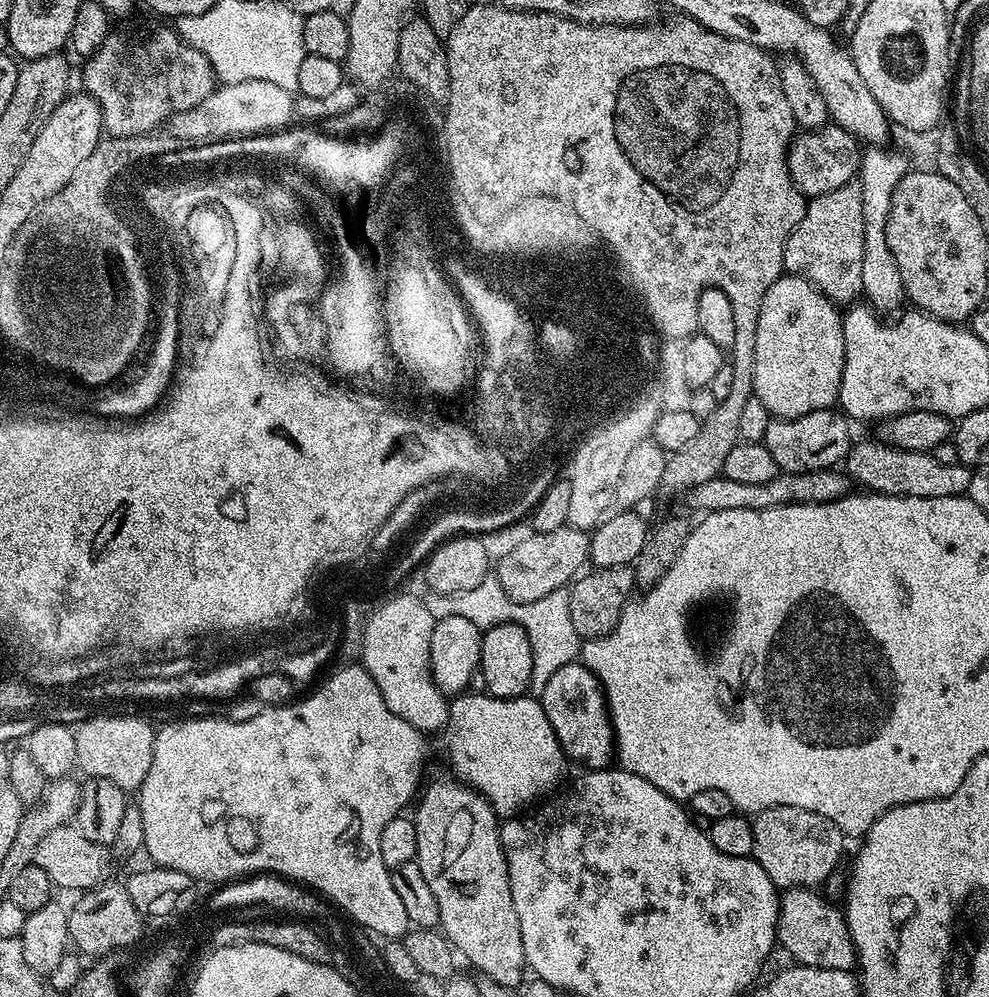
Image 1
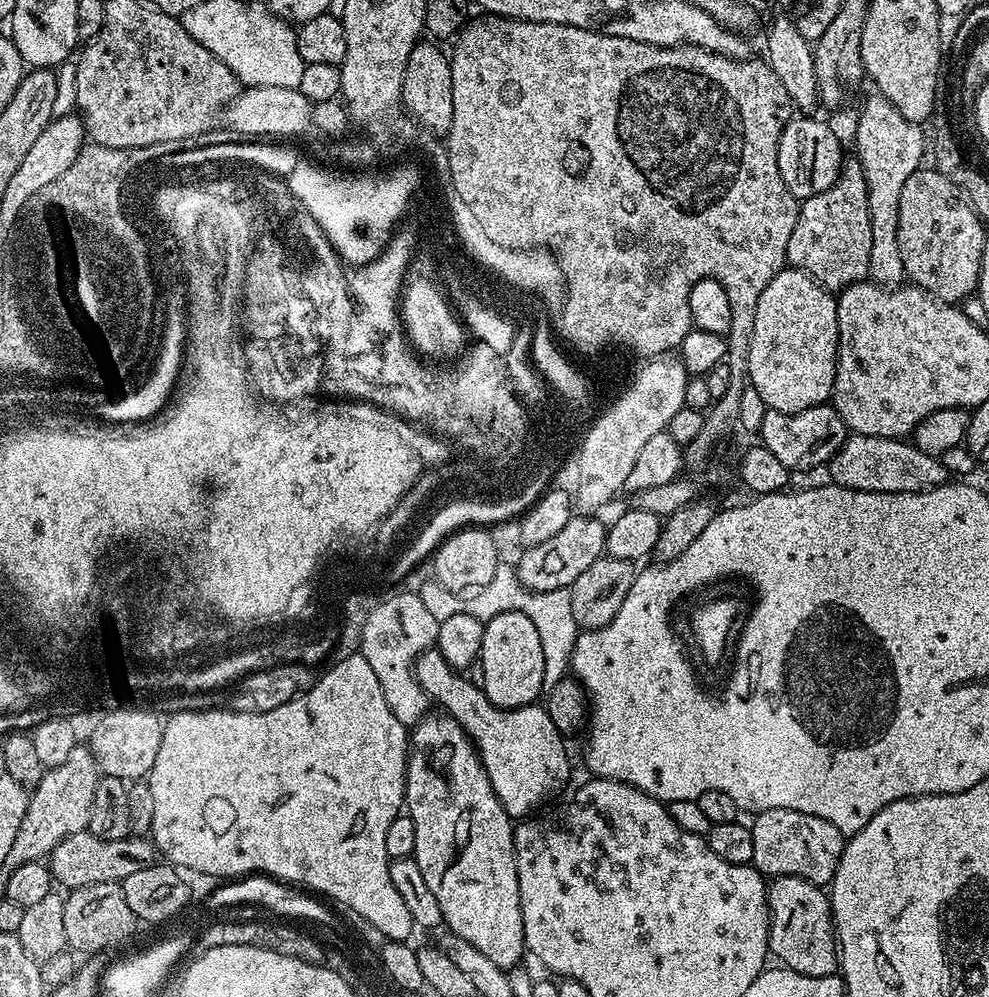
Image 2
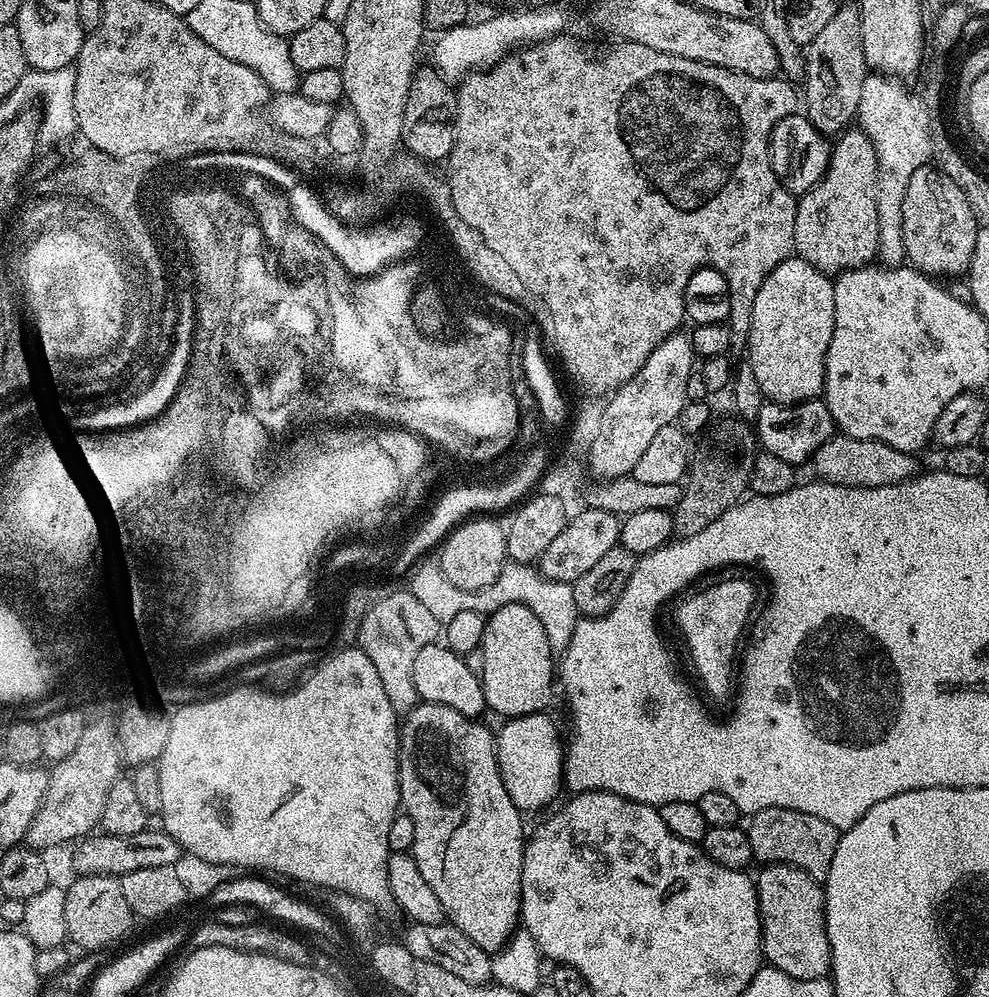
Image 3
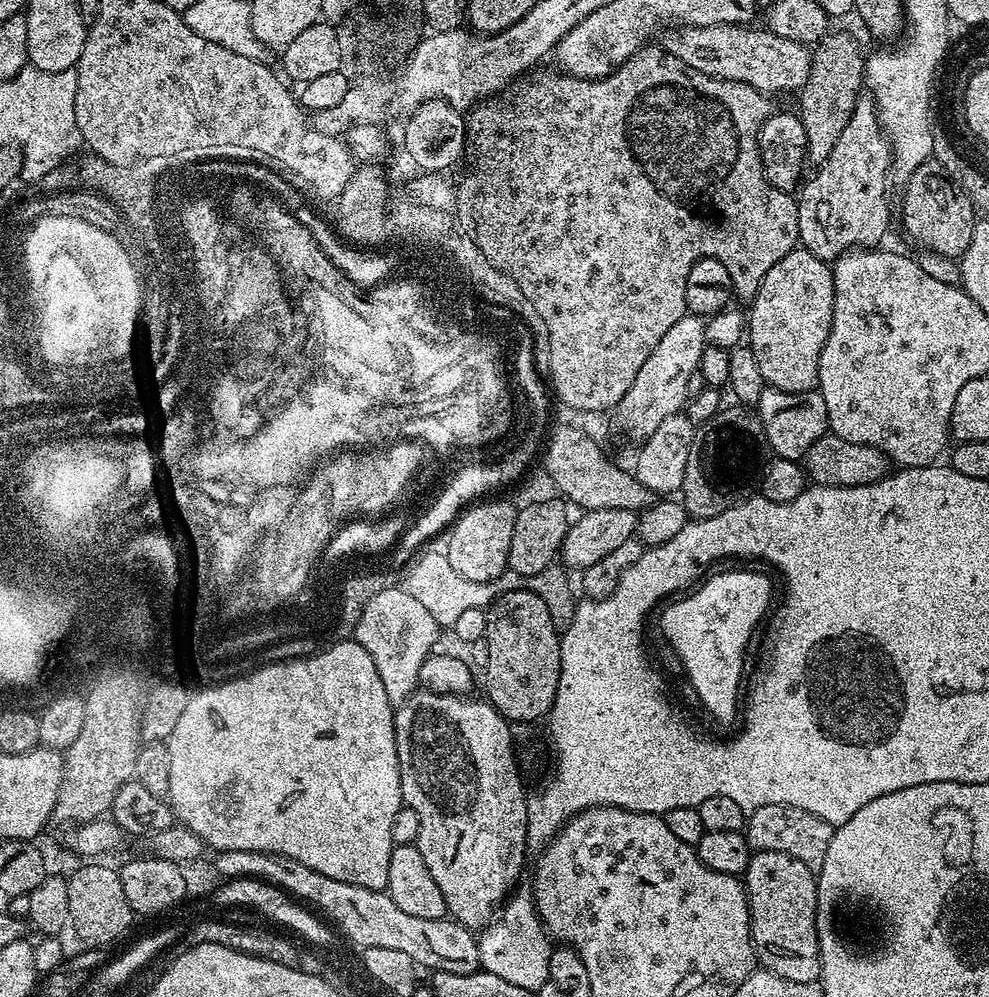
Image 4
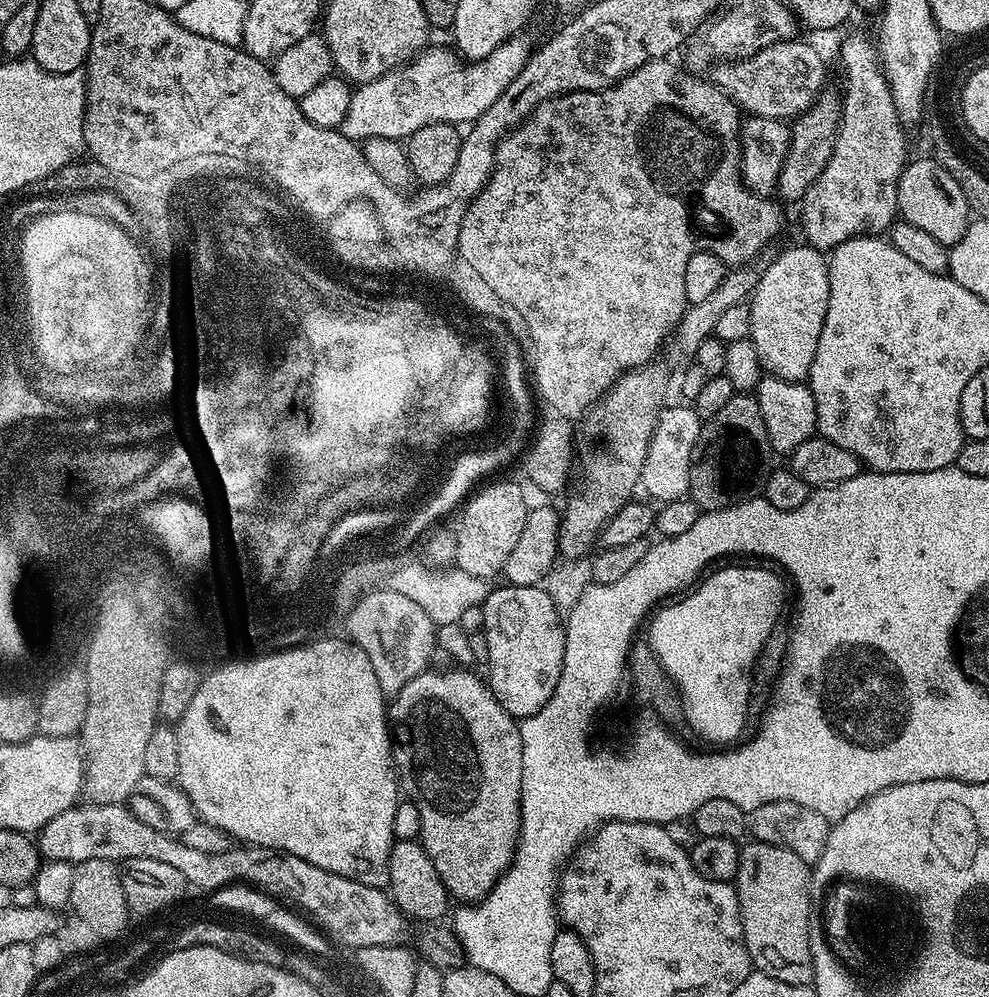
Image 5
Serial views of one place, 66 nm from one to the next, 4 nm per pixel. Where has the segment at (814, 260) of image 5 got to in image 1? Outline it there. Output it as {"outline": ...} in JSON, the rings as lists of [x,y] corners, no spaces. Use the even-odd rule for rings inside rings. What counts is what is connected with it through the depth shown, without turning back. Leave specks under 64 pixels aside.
{"outline":[[[782,274],[766,290],[758,310],[758,335],[754,337],[752,390],[755,399],[766,406],[769,417],[782,420],[802,418],[814,410],[826,410],[840,399],[844,369],[844,321],[837,305],[821,294],[810,281],[800,276]]]}

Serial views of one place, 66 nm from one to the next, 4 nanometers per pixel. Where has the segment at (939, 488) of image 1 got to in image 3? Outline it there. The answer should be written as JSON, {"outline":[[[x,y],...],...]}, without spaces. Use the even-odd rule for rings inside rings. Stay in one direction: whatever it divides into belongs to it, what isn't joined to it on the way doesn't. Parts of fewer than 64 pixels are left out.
{"outline":[[[837,434],[819,448],[810,464],[811,467],[816,467],[816,472],[820,475],[817,477],[825,484],[837,484],[847,488],[873,488],[912,479],[918,472],[916,460],[913,453],[894,450],[894,446],[886,446],[886,442]]]}

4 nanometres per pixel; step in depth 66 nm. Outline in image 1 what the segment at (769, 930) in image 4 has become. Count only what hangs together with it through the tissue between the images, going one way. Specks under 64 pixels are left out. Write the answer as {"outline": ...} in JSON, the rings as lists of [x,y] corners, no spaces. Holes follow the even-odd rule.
{"outline":[[[790,888],[780,897],[780,913],[776,923],[776,939],[779,947],[793,956],[797,965],[805,964],[826,970],[852,972],[857,967],[856,947],[850,938],[844,913],[810,888]]]}

